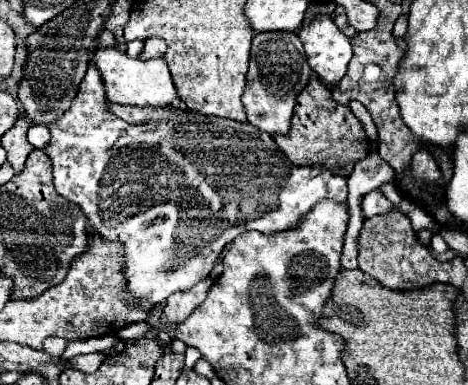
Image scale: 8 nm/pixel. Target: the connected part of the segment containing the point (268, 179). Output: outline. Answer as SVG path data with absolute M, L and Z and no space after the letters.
M94 65L88 67L86 77L80 83L80 89L74 97L74 103L70 105L70 109L58 117L54 123L48 125L52 139L50 143L42 149L52 163L52 175L54 175L54 187L58 191L58 195L62 195L64 199L68 199L70 203L78 205L82 209L82 213L88 219L88 231L100 235L102 239L106 237L108 241L118 241L124 247L124 263L122 263L122 271L124 271L124 279L126 279L126 295L124 301L128 305L134 305L142 311L152 311L154 307L158 307L160 303L164 303L168 299L168 295L176 293L176 291L186 291L190 287L194 287L198 281L206 279L212 271L212 267L216 265L216 259L220 257L222 249L232 243L236 239L236 235L244 233L244 231L260 231L264 235L270 233L278 233L284 229L290 229L298 223L298 219L308 213L318 201L322 199L332 199L332 201L346 201L346 177L334 175L332 171L328 171L322 165L308 165L308 167L298 167L292 165L288 161L288 157L278 149L276 141L272 135L266 135L264 131L258 131L256 127L250 127L250 123L238 123L232 119L222 119L222 117L206 117L200 113L182 113L182 129L176 129L176 121L148 121L148 123L126 123L122 119L118 119L116 115L112 115L106 109L106 97L104 97L104 87L102 87L102 77L98 73L98 69Z

